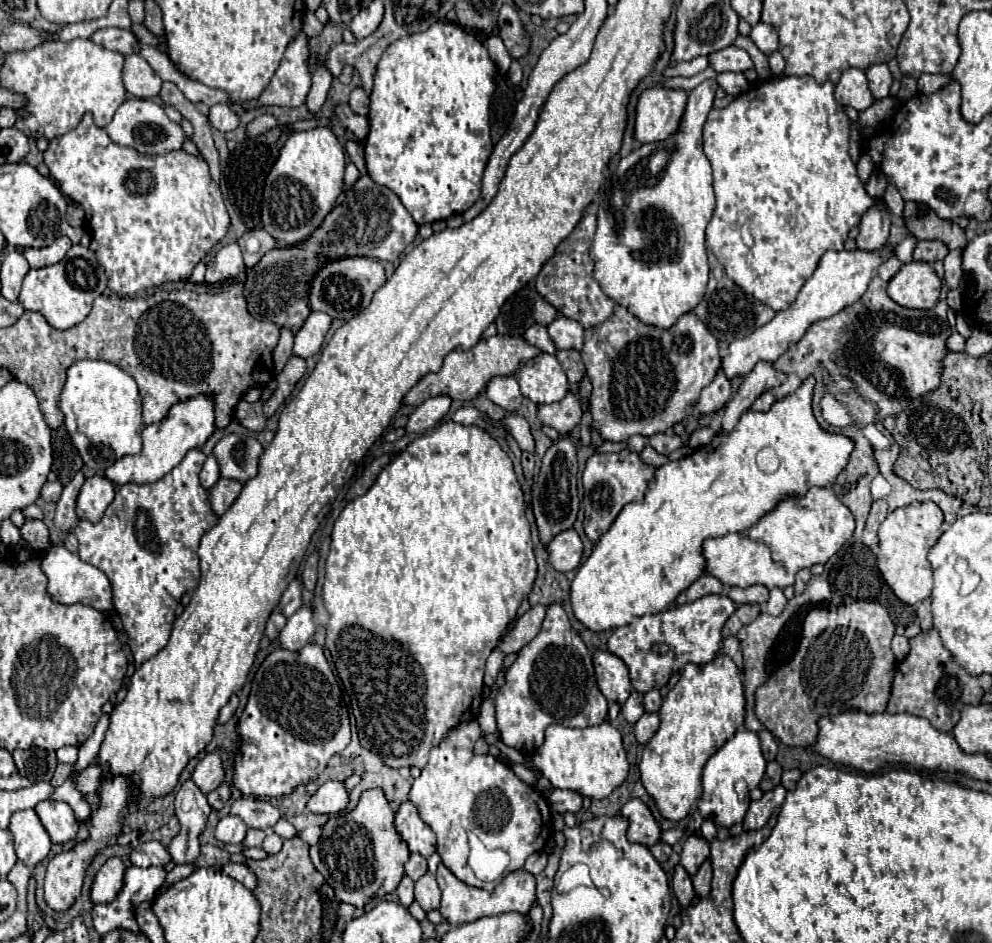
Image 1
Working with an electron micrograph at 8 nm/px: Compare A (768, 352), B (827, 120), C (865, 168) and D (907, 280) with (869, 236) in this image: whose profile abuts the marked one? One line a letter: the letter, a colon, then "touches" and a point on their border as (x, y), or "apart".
A: touches (870, 251)
B: touches (869, 208)
C: apart
D: apart

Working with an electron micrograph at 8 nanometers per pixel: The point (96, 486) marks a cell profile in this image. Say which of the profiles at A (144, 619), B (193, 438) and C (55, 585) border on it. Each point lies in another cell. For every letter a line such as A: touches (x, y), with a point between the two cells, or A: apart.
A: touches (105, 510)
B: touches (109, 479)
C: apart

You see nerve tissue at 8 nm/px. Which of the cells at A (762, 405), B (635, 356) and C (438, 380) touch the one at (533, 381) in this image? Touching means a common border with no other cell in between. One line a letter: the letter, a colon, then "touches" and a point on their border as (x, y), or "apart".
A: apart
B: apart
C: touches (525, 360)

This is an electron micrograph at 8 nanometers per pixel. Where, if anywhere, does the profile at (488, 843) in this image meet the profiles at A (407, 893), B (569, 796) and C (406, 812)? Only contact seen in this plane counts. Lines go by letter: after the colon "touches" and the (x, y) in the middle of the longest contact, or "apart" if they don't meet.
A: apart
B: touches (549, 805)
C: touches (425, 823)

